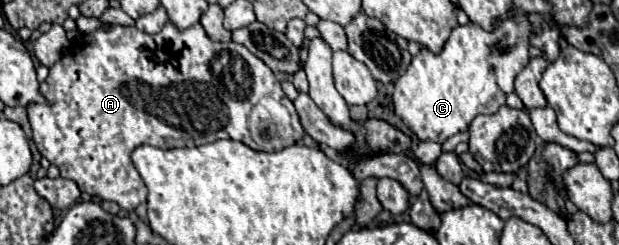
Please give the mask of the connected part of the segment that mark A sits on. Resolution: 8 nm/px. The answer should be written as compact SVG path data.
M170 22L158 34L146 34L146 32L140 32L134 26L110 26L108 30L98 28L92 34L78 36L70 44L68 52L50 68L48 78L44 80L44 84L40 84L40 94L46 98L46 104L28 104L26 106L28 108L28 120L30 120L30 126L32 126L32 140L38 148L38 152L40 152L40 156L46 156L46 160L50 164L58 166L58 170L62 170L60 176L68 178L68 180L74 180L82 192L96 194L102 200L118 202L120 208L124 208L124 210L134 210L138 204L146 202L146 196L148 196L148 190L146 190L140 174L136 172L136 168L132 166L132 160L130 160L130 154L132 154L134 148L138 148L140 144L162 146L162 148L200 146L200 144L208 144L208 142L230 136L232 140L240 140L240 142L244 142L246 146L250 146L254 150L268 150L270 146L262 146L262 144L256 144L252 140L250 130L248 130L248 114L254 108L254 104L258 104L260 98L264 98L264 96L272 96L274 100L284 100L284 92L282 92L280 82L276 80L274 72L260 58L250 54L244 46L240 46L236 42L212 42L204 34L204 28L200 24L190 26L188 30L176 30L176 26L172 26Z

